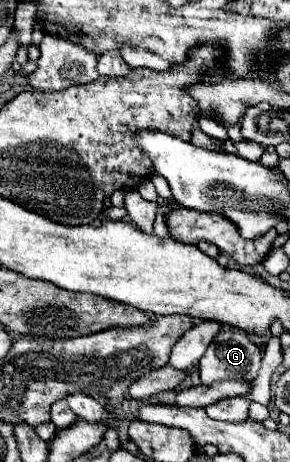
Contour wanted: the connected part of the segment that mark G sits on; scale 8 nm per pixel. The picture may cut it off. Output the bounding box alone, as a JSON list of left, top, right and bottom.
[199,331,261,385]

